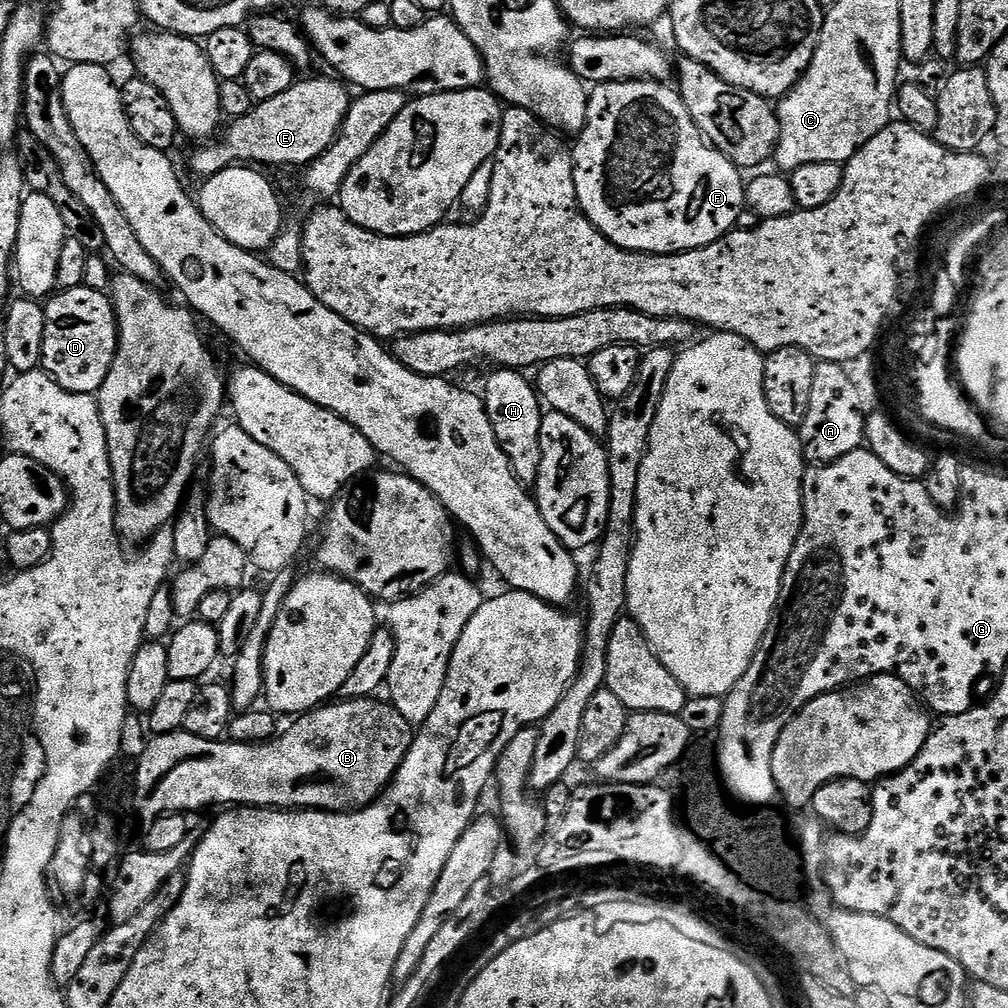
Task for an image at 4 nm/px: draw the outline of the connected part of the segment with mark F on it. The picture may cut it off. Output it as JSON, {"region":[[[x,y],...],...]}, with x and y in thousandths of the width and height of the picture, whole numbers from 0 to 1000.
{"region":[[[618,79],[593,83],[586,88],[583,96],[583,112],[580,125],[570,136],[571,143],[567,147],[567,164],[569,165],[569,185],[571,186],[571,201],[579,215],[592,226],[607,242],[621,247],[623,250],[644,250],[647,254],[666,254],[668,250],[684,250],[696,244],[704,244],[710,238],[721,234],[730,226],[732,212],[740,209],[738,200],[738,184],[740,182],[735,168],[725,163],[717,153],[698,138],[692,125],[685,117],[681,105],[677,101],[674,90],[670,86],[654,79]]]}

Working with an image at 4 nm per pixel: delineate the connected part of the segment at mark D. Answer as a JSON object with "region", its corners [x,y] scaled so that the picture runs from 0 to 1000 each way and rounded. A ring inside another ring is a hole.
{"region":[[[82,284],[65,286],[57,289],[44,302],[46,312],[46,327],[42,335],[42,365],[52,376],[67,389],[91,393],[98,390],[101,379],[105,379],[105,371],[109,371],[109,363],[115,354],[115,344],[119,338],[119,330],[115,327],[115,308],[104,291],[89,288]]]}

